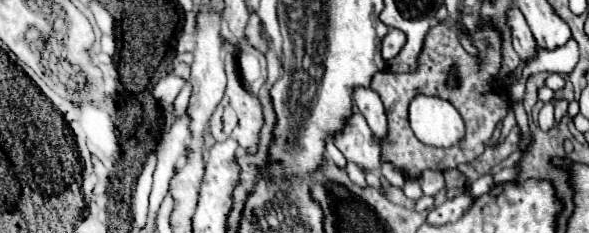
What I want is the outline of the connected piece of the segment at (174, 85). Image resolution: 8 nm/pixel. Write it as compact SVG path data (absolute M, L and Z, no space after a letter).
M167 75L165 79L161 79L161 81L155 85L153 97L155 97L163 107L167 107L167 105L171 105L171 103L175 101L177 93L181 91L181 87L183 87L185 83L187 83L187 81L185 81L183 77L179 77L179 75Z

